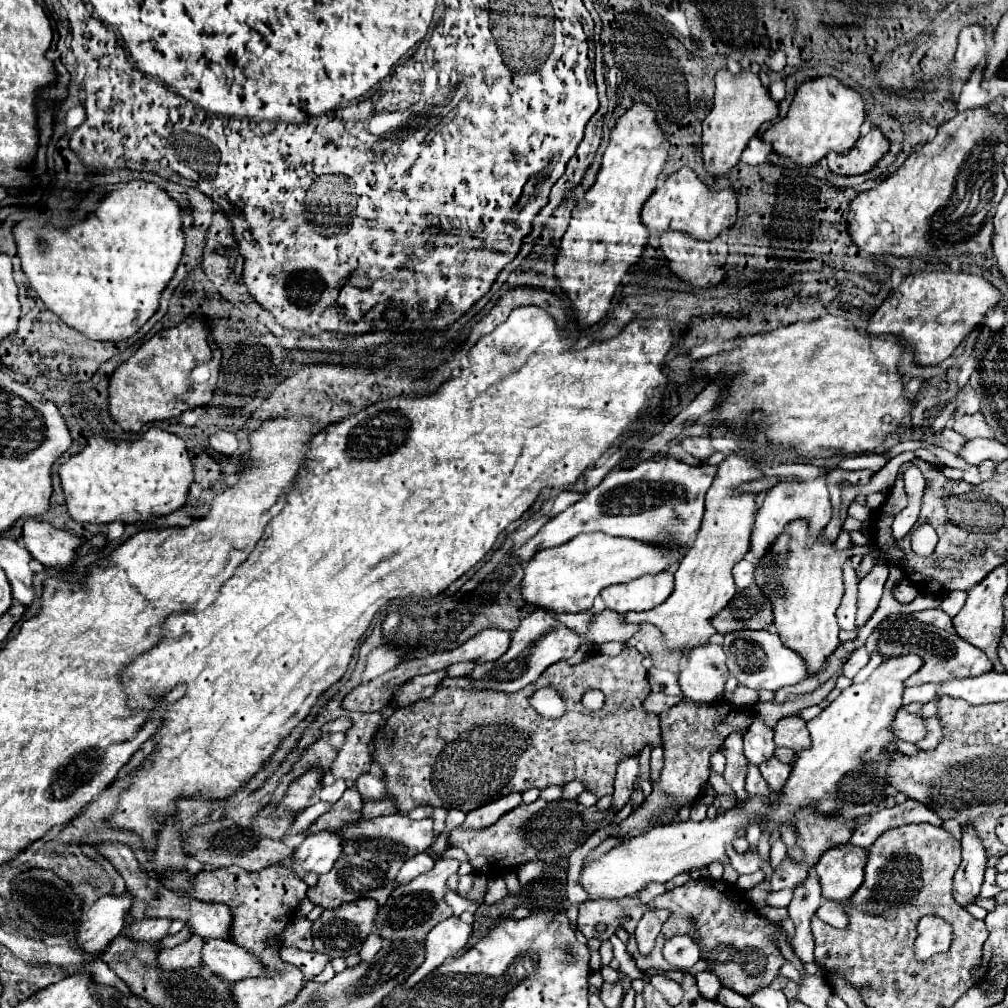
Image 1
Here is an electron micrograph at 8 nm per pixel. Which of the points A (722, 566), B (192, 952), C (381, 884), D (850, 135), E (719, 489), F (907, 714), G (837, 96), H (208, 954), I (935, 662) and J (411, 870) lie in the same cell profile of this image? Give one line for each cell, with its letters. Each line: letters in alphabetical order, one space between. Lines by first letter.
A E
B
C
D G
F
H
I
J

